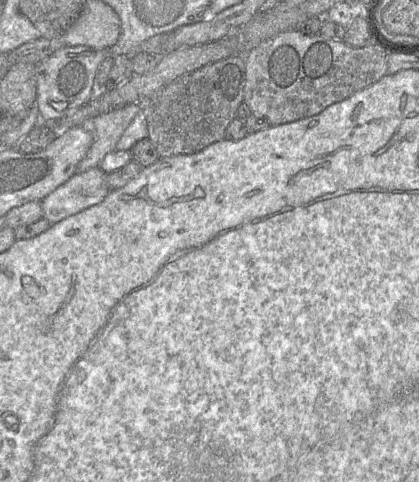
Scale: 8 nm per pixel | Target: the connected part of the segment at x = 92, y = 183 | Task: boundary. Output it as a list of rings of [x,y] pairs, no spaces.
[[[98,166],[76,173],[42,199],[43,218],[52,226],[101,203],[109,192],[106,173]]]

